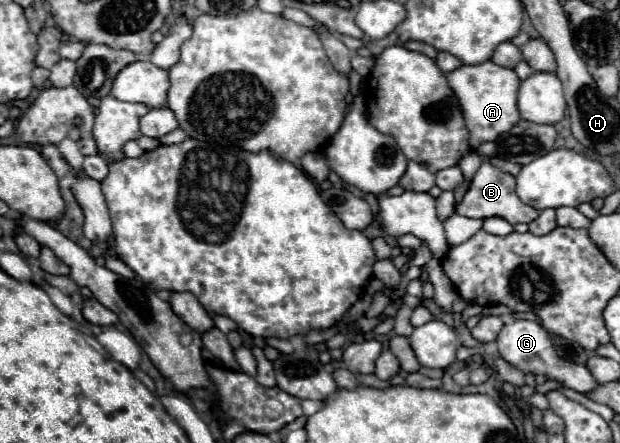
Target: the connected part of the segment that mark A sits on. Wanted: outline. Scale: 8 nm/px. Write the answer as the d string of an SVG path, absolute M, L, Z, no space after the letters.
M487 60L475 66L461 66L449 72L447 80L461 104L467 128L471 132L471 140L469 140L471 148L477 148L483 142L495 140L499 134L509 132L509 128L513 128L513 124L521 120L517 110L517 90L521 80L511 68L503 68Z

